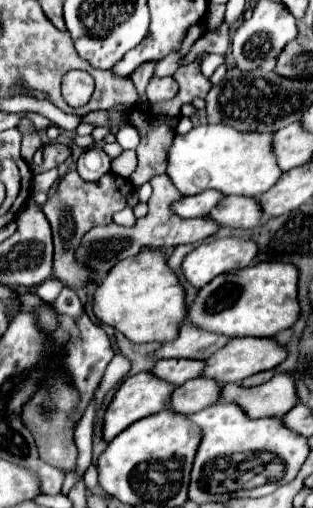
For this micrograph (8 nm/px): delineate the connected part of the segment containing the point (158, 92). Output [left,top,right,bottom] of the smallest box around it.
[147,78,179,102]

